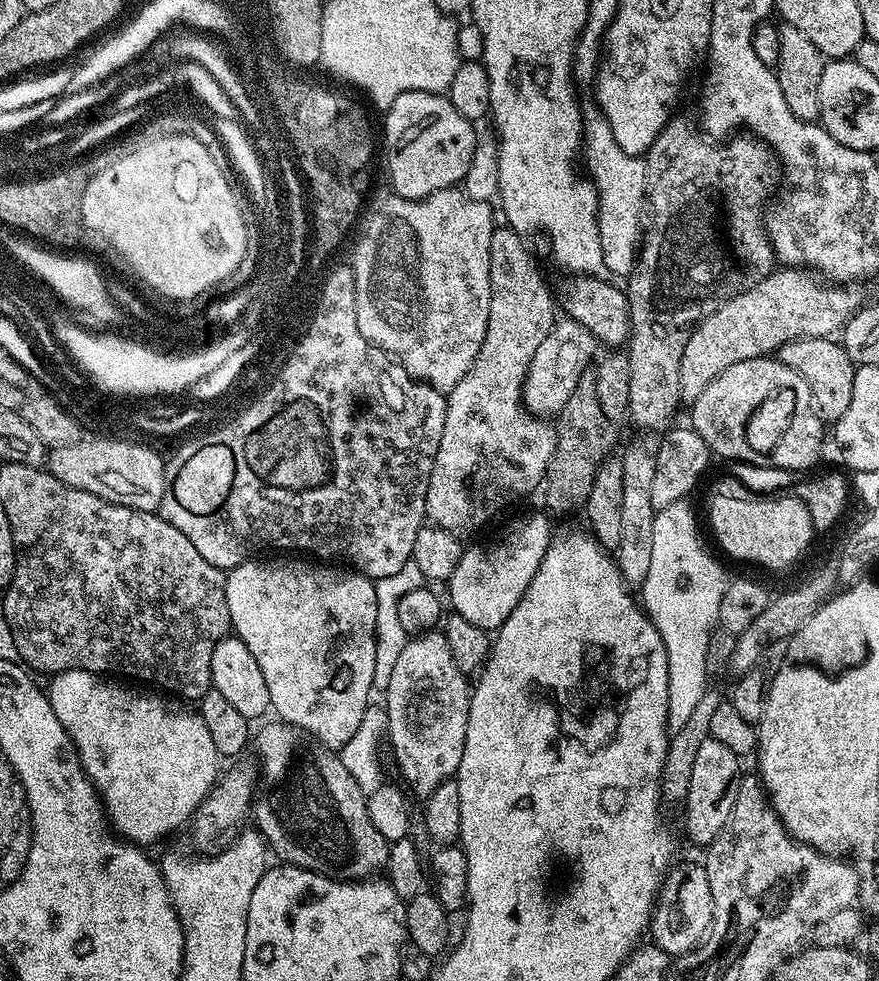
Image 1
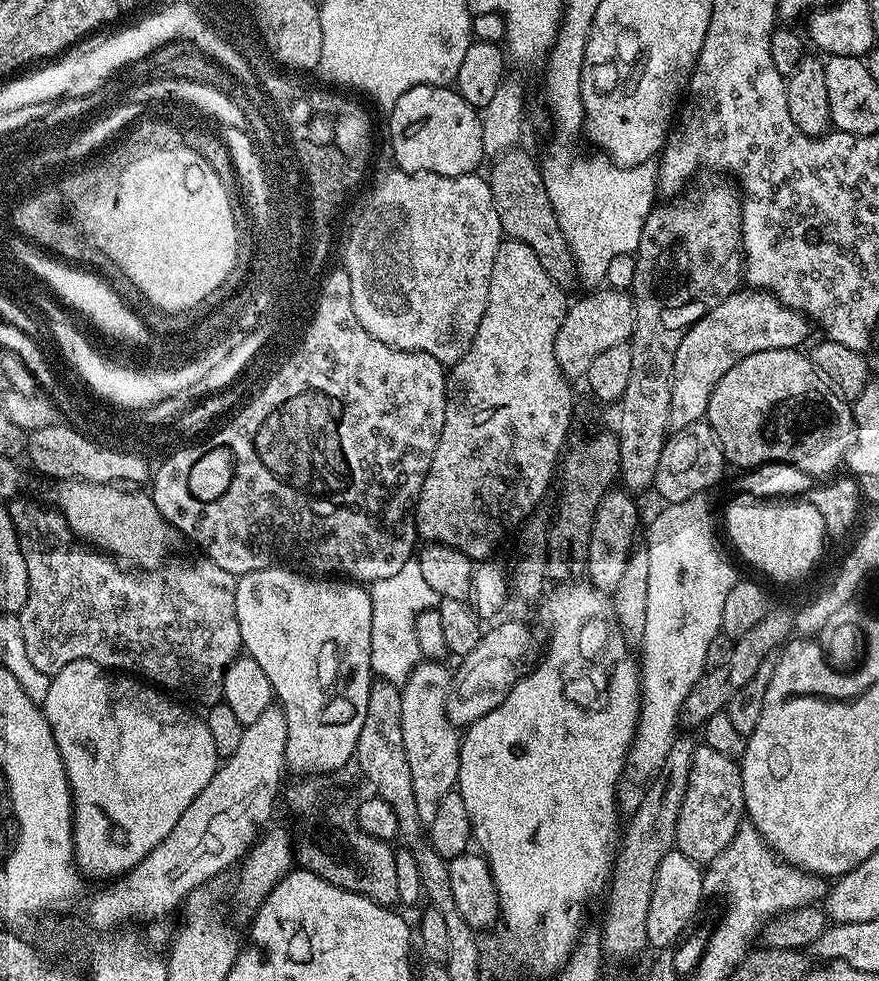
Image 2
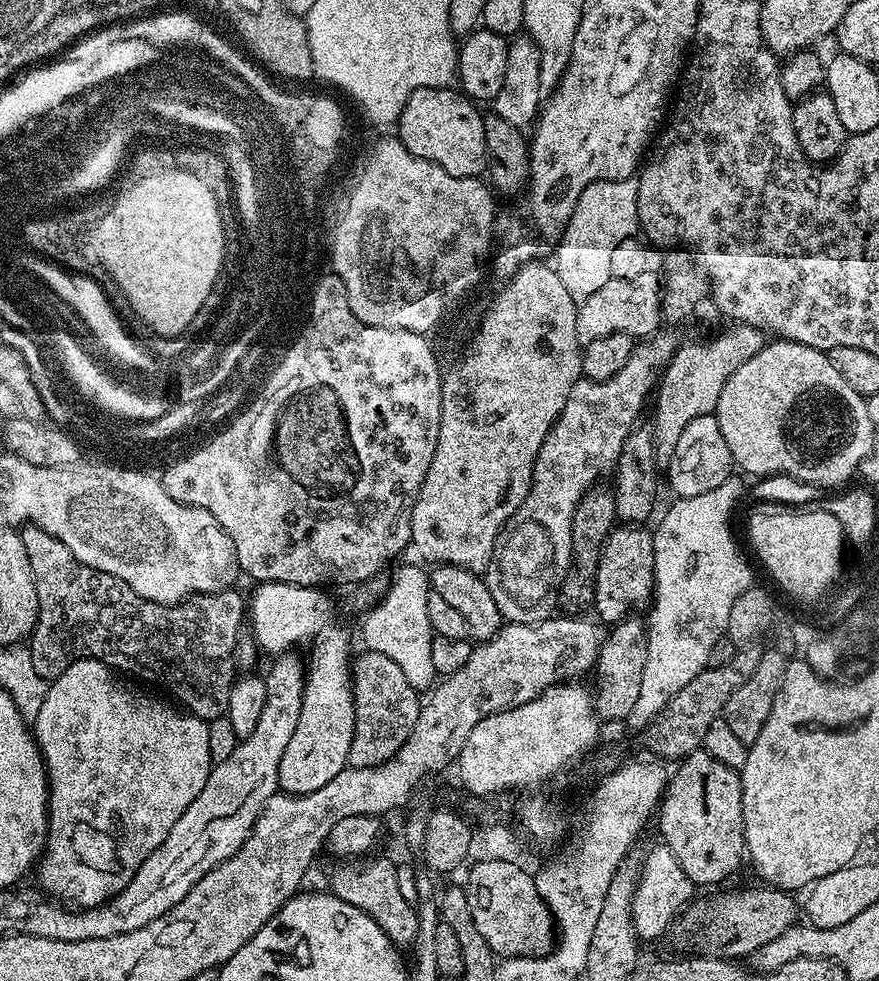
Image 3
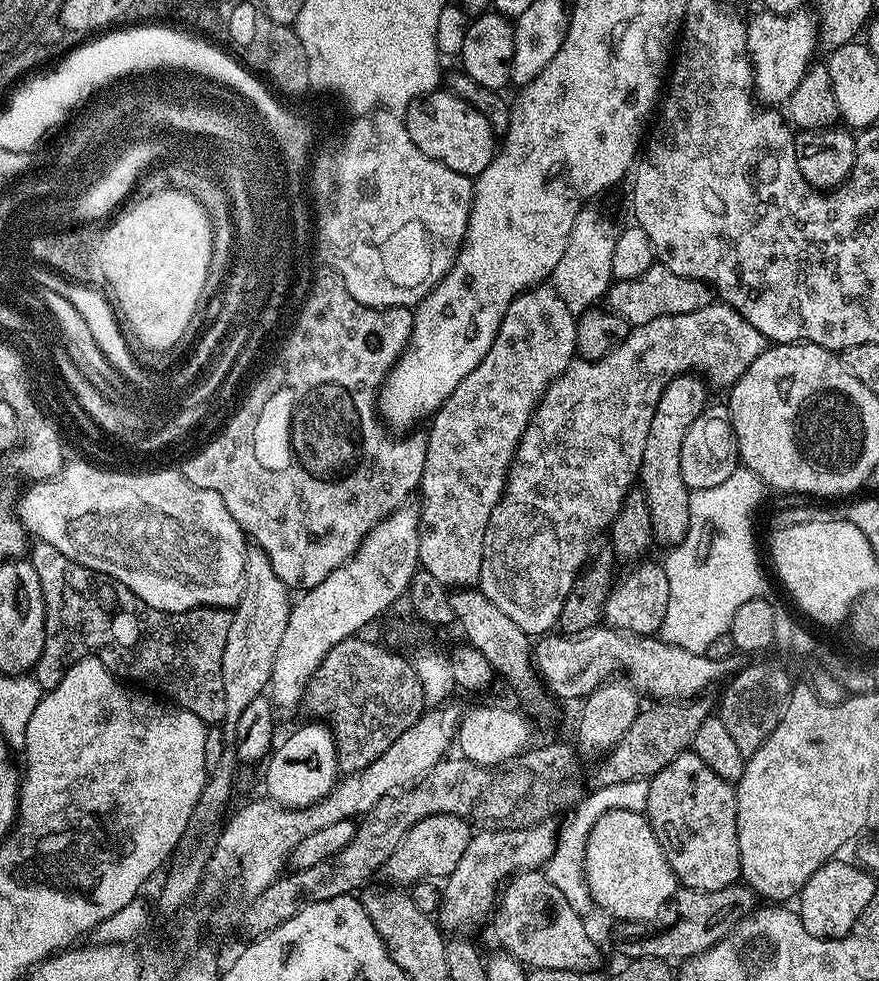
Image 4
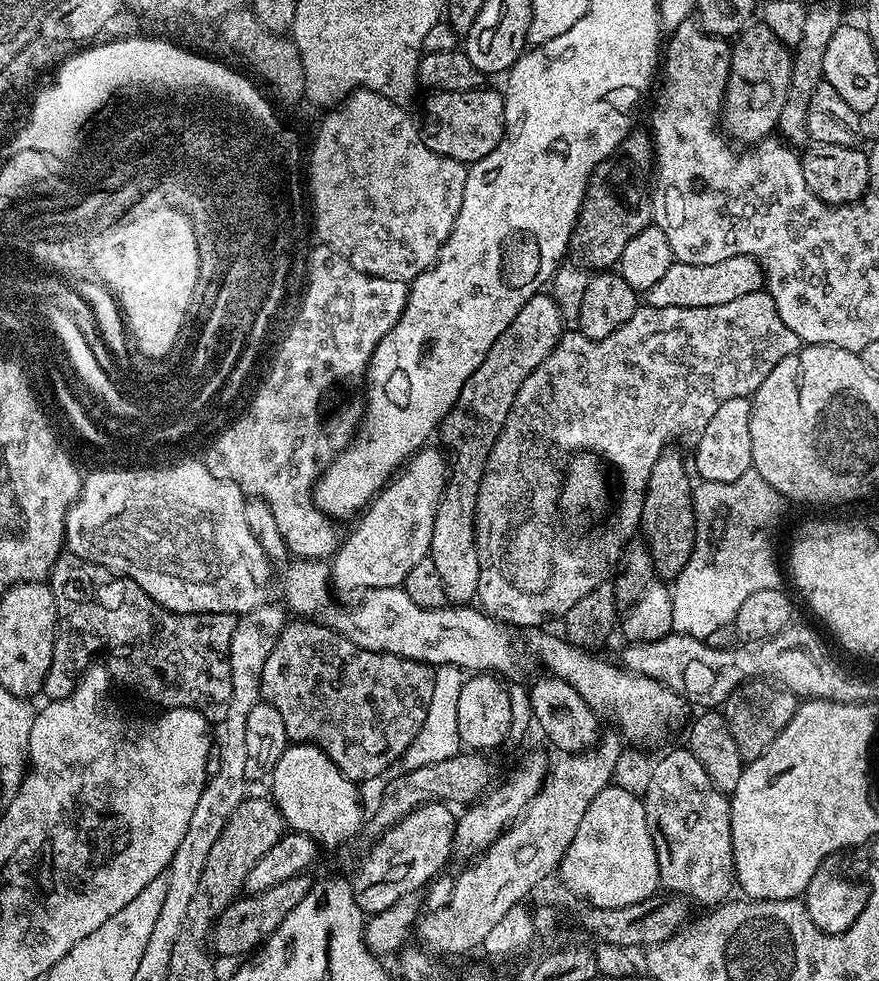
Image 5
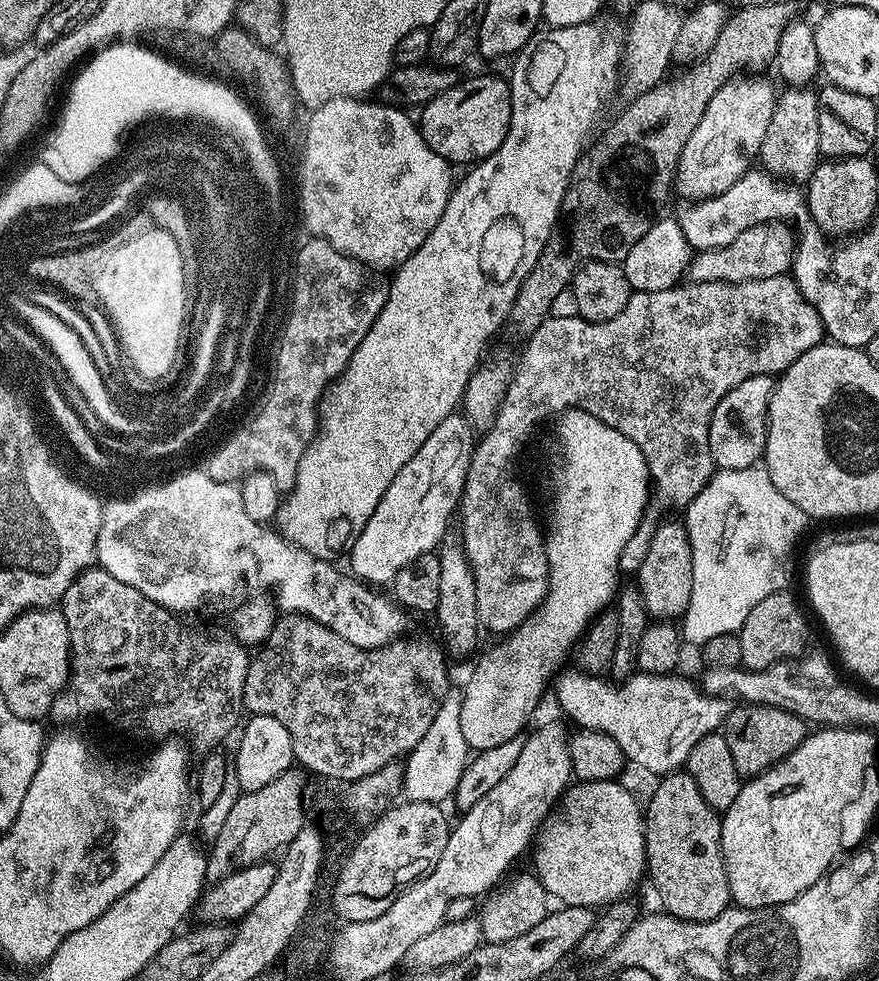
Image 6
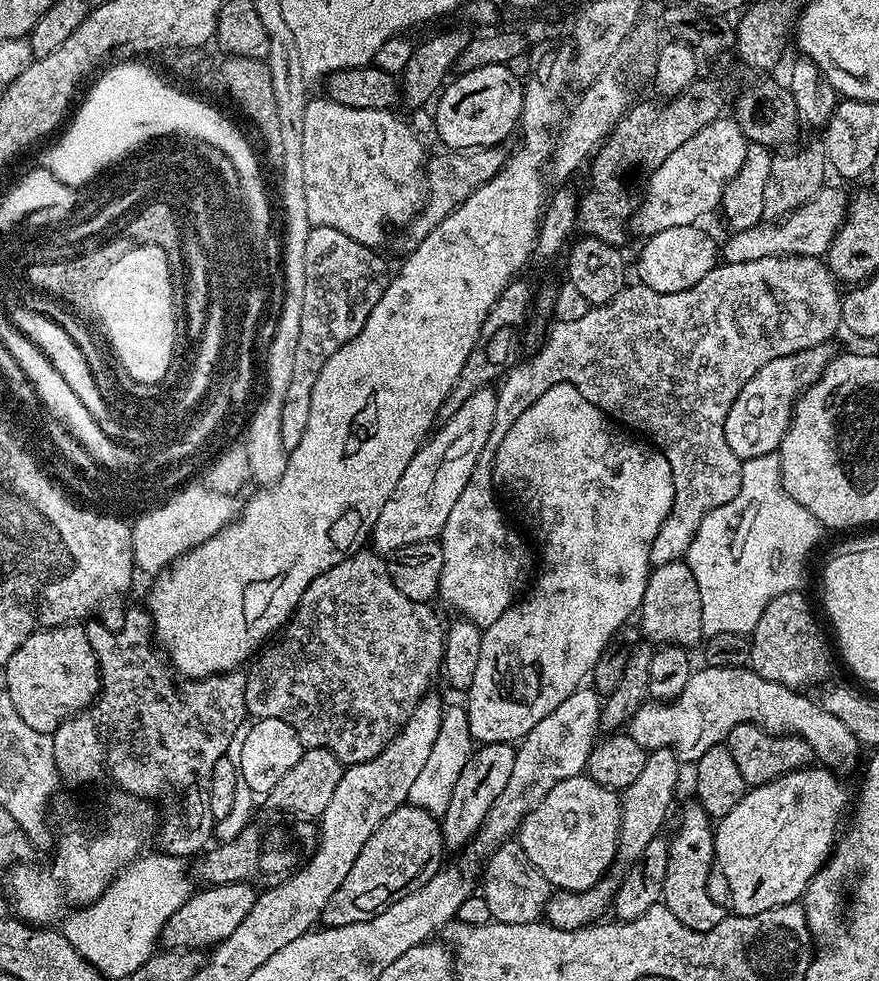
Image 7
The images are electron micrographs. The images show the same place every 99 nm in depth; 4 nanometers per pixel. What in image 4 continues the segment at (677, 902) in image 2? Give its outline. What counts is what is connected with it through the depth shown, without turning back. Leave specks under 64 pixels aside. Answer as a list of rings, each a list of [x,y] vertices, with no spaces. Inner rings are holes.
[[[614,810],[604,814],[594,824],[588,835],[588,846],[584,855],[584,874],[593,905],[609,912],[616,920],[655,921],[678,887],[676,875],[672,873],[670,862],[644,812]]]

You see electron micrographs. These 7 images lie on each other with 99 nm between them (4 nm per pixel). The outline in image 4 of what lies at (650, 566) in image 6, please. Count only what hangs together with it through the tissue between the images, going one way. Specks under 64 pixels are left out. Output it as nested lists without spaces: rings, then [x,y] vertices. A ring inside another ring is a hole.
[[[696,374],[676,376],[666,386],[654,410],[654,418],[650,418],[650,434],[642,450],[638,482],[650,506],[652,535],[659,543],[661,540],[667,546],[679,545],[690,526],[690,490],[682,478],[682,438],[686,438],[686,430],[694,426],[694,418],[702,415],[710,404],[709,385],[699,378]]]

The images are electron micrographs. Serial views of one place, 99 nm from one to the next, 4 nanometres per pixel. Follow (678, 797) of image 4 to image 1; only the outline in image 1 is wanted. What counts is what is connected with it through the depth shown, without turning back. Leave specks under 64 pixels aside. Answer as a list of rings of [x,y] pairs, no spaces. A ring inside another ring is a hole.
[[[709,738],[702,742],[702,746],[698,746],[694,770],[690,773],[688,799],[682,805],[684,828],[694,843],[701,846],[712,844],[714,838],[718,838],[722,826],[726,826],[726,818],[730,818],[730,810],[734,810],[734,798],[742,779],[740,764],[741,757],[736,756],[734,750],[722,746],[722,742]]]

